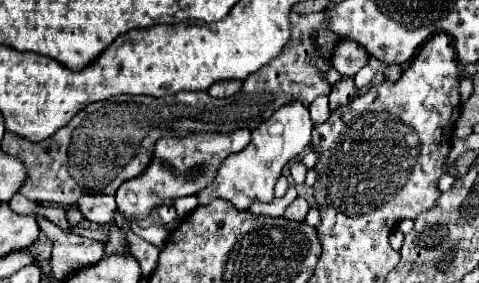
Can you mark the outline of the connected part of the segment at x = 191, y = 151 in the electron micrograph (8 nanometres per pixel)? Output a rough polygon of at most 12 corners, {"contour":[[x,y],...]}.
{"contour":[[165,131],[145,173],[115,195],[127,223],[213,183],[245,149],[233,133]]}

